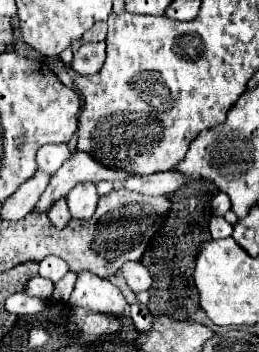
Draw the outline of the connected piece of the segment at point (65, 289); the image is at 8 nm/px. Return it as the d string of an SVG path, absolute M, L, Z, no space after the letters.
M68 272L60 282L56 282L56 284L54 284L54 298L56 298L56 300L64 300L64 302L68 302L76 278L78 278L78 274Z

